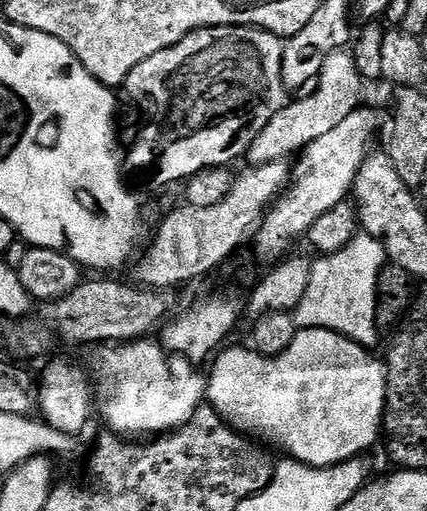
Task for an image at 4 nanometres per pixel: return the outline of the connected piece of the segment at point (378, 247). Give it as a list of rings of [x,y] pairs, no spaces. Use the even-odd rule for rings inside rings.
[[[358,233],[346,247],[334,255],[321,255],[313,263],[311,281],[303,301],[295,308],[295,322],[298,328],[326,327],[345,335],[353,343],[360,343],[373,349],[377,343],[377,278],[387,266],[383,245],[369,235]]]

